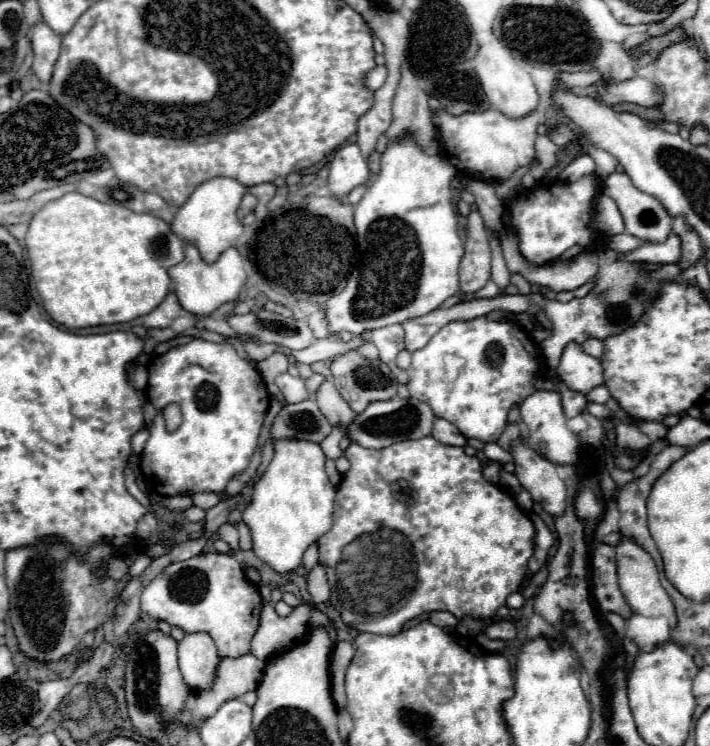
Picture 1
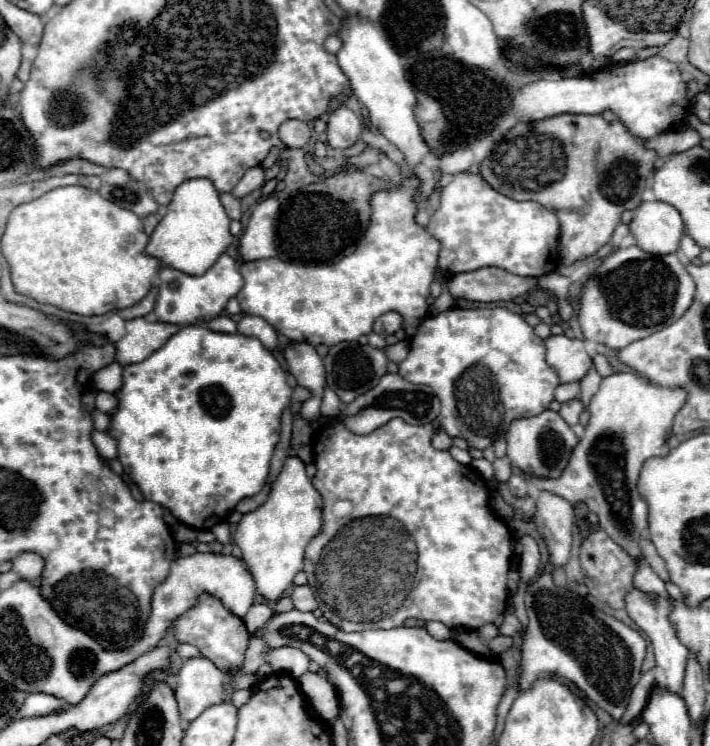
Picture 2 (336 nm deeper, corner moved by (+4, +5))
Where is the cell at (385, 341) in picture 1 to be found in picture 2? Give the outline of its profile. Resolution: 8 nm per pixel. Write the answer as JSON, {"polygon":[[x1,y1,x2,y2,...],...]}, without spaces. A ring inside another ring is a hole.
{"polygon":[[391,311,391,313,385,313,385,315,381,315,379,319,377,319,377,323,375,323,375,331,377,333,381,333,381,335,393,335,399,327,401,327,401,315,397,315,395,311]]}

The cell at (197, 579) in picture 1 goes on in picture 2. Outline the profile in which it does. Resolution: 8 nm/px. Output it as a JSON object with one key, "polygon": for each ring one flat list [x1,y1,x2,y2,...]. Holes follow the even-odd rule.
{"polygon":[[203,593,191,609,187,609,183,615,179,615,171,623,171,631,177,641,195,645,219,669,237,671,237,667,243,667,243,659,245,659,245,651,247,651,251,635,249,635,243,619,233,615,229,609,225,609,225,605,217,597]]}

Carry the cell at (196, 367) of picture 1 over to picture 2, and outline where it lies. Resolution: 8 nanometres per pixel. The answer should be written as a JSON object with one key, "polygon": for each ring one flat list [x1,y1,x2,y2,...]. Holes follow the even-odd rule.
{"polygon":[[201,325,181,327,175,335,169,337,169,341,163,347,153,351,145,361,123,367,125,383,123,383,121,391,117,393,119,409,111,415,113,421,111,421,107,431,119,441,119,461,125,467,125,473,139,485,139,489,147,501,153,501,161,507,167,507,183,525,193,527,197,531,211,529,213,525,221,523,235,509,235,505,241,499,257,495,265,485,265,479,269,475,271,455,273,455,275,445,279,443,281,411,285,405,291,403,291,387,287,385,285,377,287,377,287,373,283,371,279,361,255,337,247,337,241,333,215,333,215,331,201,327]]}

